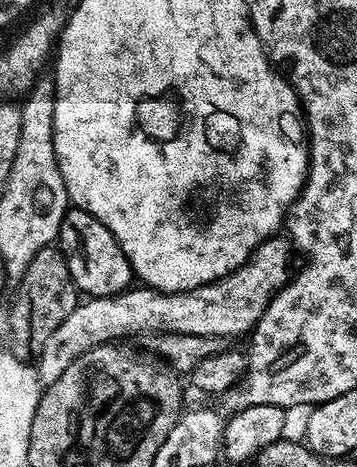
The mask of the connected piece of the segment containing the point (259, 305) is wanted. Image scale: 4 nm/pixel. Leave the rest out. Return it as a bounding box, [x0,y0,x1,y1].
[35,235,294,387]

